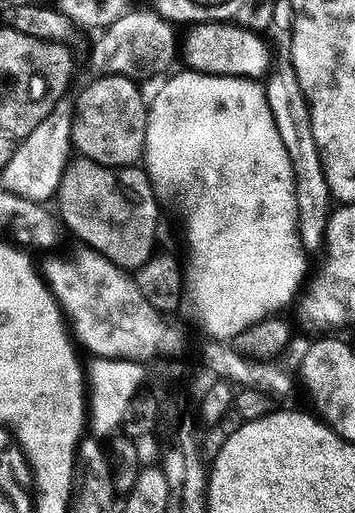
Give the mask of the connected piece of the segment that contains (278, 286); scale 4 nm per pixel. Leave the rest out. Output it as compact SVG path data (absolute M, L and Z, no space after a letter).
M184 71L185 73L177 73L174 77L166 76L165 82L161 85L161 90L154 95L153 101L148 102L147 108L147 135L145 136L145 152L143 154L143 168L149 174L149 181L153 185L153 189L157 193L158 202L169 205L177 204L181 208L181 213L185 216L185 241L189 244L189 265L187 261L187 301L193 304L193 313L197 316L197 321L201 324L201 329L206 333L205 337L212 339L217 343L229 343L233 338L239 336L243 331L247 331L247 327L251 327L255 323L262 321L264 317L272 317L282 312L281 308L289 304L292 299L298 296L299 290L302 288L303 282L306 280L305 273L305 256L307 250L301 243L301 232L297 228L297 199L295 197L295 179L293 178L293 168L291 167L291 159L287 155L287 147L283 147L283 139L279 139L279 131L275 127L275 119L271 115L271 107L267 107L267 99L265 98L265 86L260 80L250 79L247 77L215 77L211 73L195 73L192 71Z

